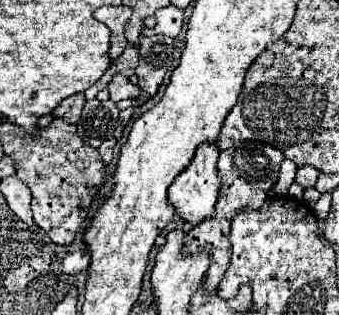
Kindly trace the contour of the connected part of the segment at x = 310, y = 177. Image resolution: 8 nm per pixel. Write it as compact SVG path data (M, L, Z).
M306 165L306 167L298 167L298 171L296 171L296 179L294 179L294 183L298 183L300 187L314 187L314 183L316 183L316 179L318 179L318 169L316 167L310 167L310 165Z

